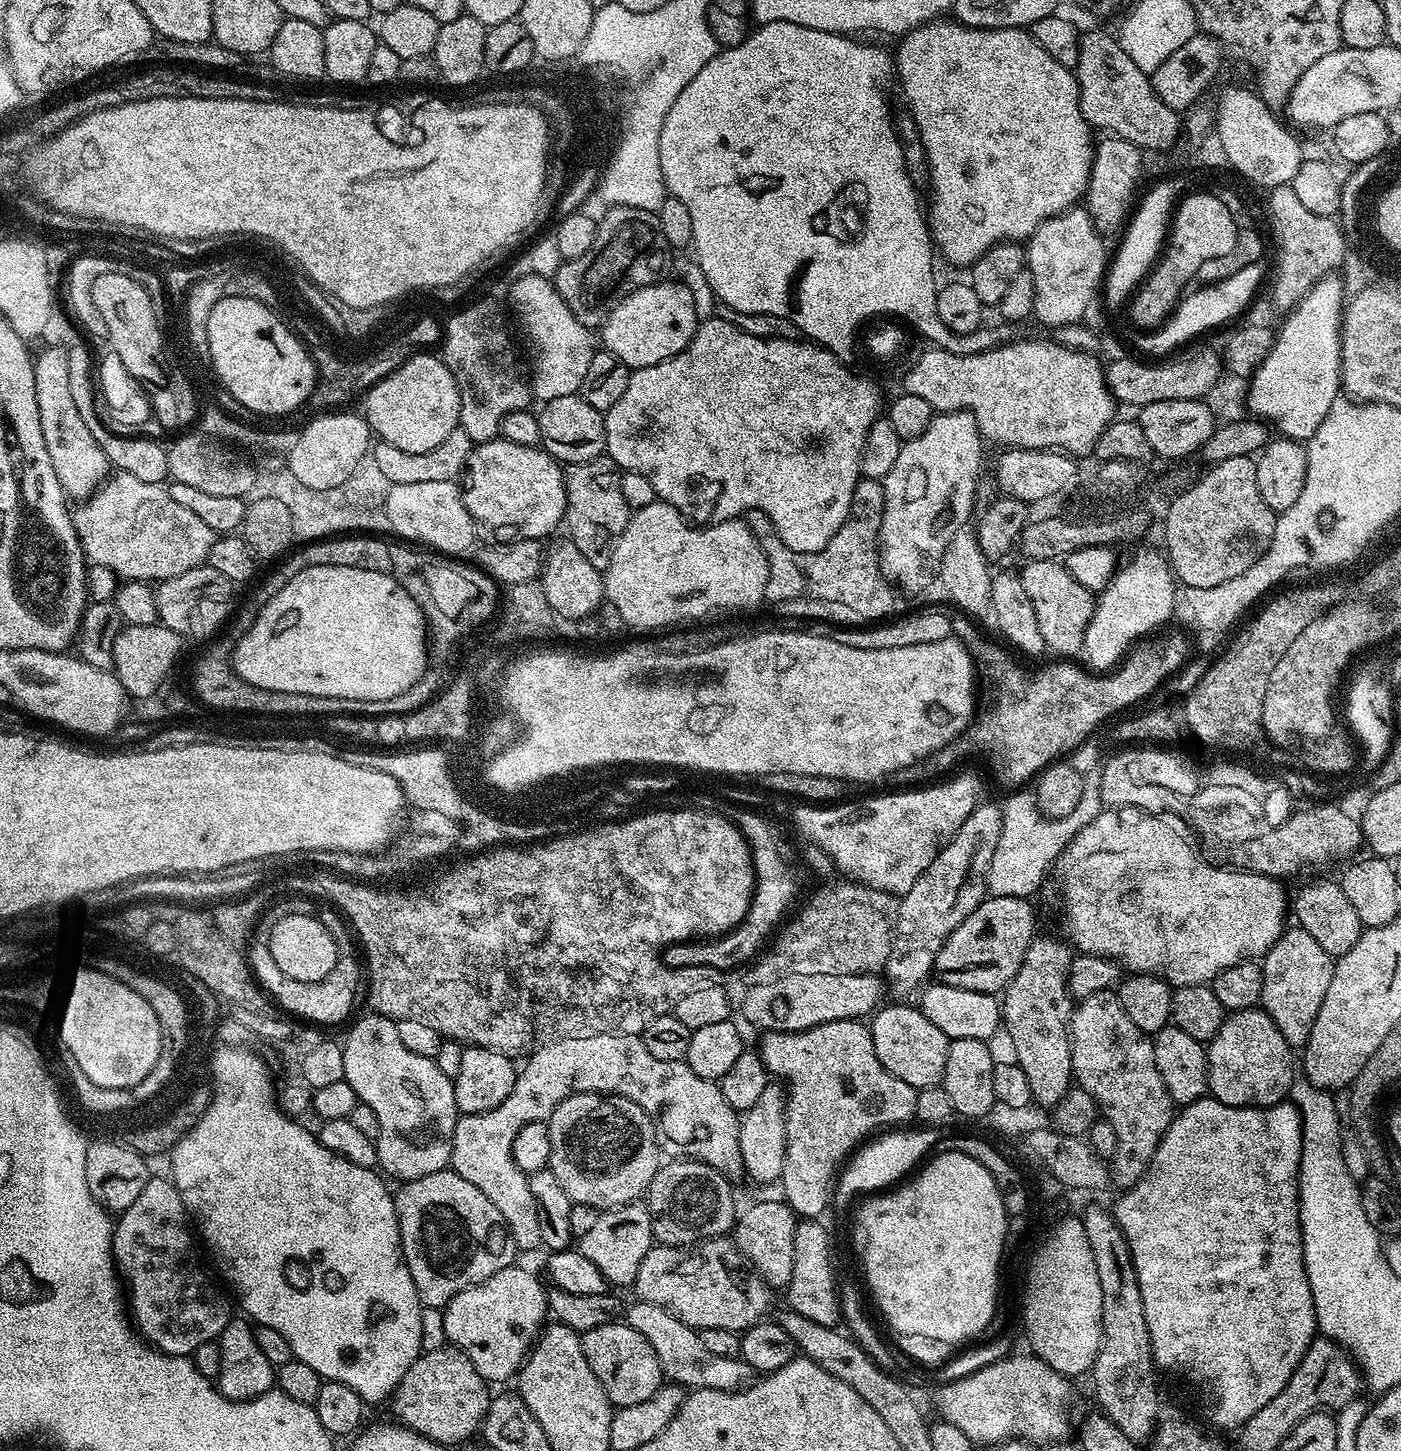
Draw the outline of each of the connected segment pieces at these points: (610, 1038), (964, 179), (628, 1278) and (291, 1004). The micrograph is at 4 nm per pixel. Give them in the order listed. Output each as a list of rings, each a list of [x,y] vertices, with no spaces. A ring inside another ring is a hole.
[[[592,1034],[582,1038],[562,1038],[552,1044],[546,1044],[536,1049],[523,1061],[517,1071],[514,1090],[506,1099],[494,1106],[494,1110],[486,1110],[482,1114],[461,1115],[454,1126],[452,1135],[451,1171],[457,1172],[466,1182],[478,1186],[490,1202],[502,1214],[508,1233],[516,1243],[521,1253],[532,1252],[541,1247],[542,1233],[538,1227],[538,1206],[534,1206],[534,1194],[530,1194],[528,1176],[518,1166],[512,1157],[514,1134],[522,1126],[539,1120],[547,1121],[549,1116],[566,1098],[576,1092],[598,1092],[606,1096],[621,1096],[638,1106],[649,1116],[656,1126],[656,1143],[660,1145],[661,1153],[672,1158],[697,1160],[718,1170],[723,1176],[738,1178],[744,1176],[744,1163],[740,1149],[740,1116],[722,1098],[722,1090],[715,1080],[698,1078],[694,1070],[684,1060],[663,1060],[654,1058],[650,1050],[646,1050],[640,1036],[619,1036],[618,1034]]]
[[[937,18],[921,28],[904,33],[899,44],[900,49],[894,52],[894,68],[900,71],[900,84],[908,99],[907,111],[911,112],[914,122],[918,122],[918,134],[922,134],[922,146],[926,146],[926,158],[930,166],[928,179],[931,191],[936,191],[932,212],[930,208],[930,231],[939,255],[941,252],[950,263],[967,269],[994,245],[1027,241],[1042,222],[1062,214],[1068,208],[1077,207],[1083,201],[1092,169],[1094,129],[1086,122],[1080,109],[1080,87],[1075,71],[1050,58],[1050,54],[1046,54],[1046,50],[1034,42],[1031,31],[1022,28],[967,28],[955,18]]]
[[[644,1202],[624,1204],[621,1208],[609,1208],[597,1215],[594,1227],[578,1237],[578,1250],[590,1258],[590,1262],[608,1281],[609,1285],[620,1288],[635,1285],[638,1266],[642,1258],[654,1247],[648,1205]]]
[[[264,930],[257,931],[252,936],[247,945],[246,953],[247,963],[251,967],[251,974],[256,984],[277,1005],[281,1004],[288,1012],[293,1012],[296,1016],[301,1016],[304,1020],[313,1020],[316,1024],[340,1024],[352,1012],[352,1003],[356,1000],[356,987],[362,984],[362,968],[356,965],[356,960],[352,956],[337,955],[334,970],[326,974],[322,982],[298,982],[294,978],[291,980],[280,980],[280,972],[272,968],[275,963],[270,954],[268,945],[268,932]]]

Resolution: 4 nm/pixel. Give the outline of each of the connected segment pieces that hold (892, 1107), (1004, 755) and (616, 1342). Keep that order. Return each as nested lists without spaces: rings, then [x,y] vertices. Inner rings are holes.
[[[860,1020],[826,1022],[808,1028],[805,1032],[764,1032],[761,1037],[758,1051],[769,1073],[774,1071],[776,1066],[776,1054],[820,1054],[820,1068],[810,1070],[812,1064],[804,1062],[800,1078],[794,1082],[794,1088],[786,1088],[786,1158],[778,1184],[779,1187],[784,1187],[784,1203],[791,1206],[797,1217],[823,1217],[823,1212],[830,1207],[833,1199],[838,1166],[843,1165],[873,1134],[893,1126],[907,1125],[907,1120],[911,1121],[916,1114],[917,1089],[902,1082],[902,1078],[894,1078],[894,1074],[890,1074],[890,1070],[886,1070],[886,1066],[878,1062],[878,1054],[874,1054],[872,1029]]]
[[[967,614],[957,617],[954,629],[956,639],[977,653],[984,652],[985,658],[992,660],[988,664],[990,675],[1008,680],[1009,692],[1004,700],[1004,708],[997,710],[996,720],[977,719],[967,732],[955,736],[949,744],[936,752],[916,760],[910,766],[902,766],[902,770],[886,774],[882,781],[885,789],[907,790],[939,782],[953,770],[959,769],[963,765],[960,763],[971,756],[981,756],[988,760],[993,778],[1004,790],[1023,789],[1027,780],[1035,781],[1057,757],[1064,758],[1076,751],[1103,720],[1108,720],[1115,712],[1138,703],[1160,683],[1164,684],[1169,678],[1176,676],[1189,655],[1188,640],[1183,636],[1185,633],[1164,630],[1141,639],[1125,655],[1119,667],[1107,674],[1097,674],[1064,658],[1057,659],[1052,662],[1056,664],[1048,664],[1037,672],[1027,672],[1019,664],[1021,661],[1003,643],[995,644],[984,637],[983,630],[976,625],[979,623],[973,617]]]
[[[613,1322],[594,1326],[594,1330],[586,1330],[581,1335],[582,1354],[586,1354],[586,1362],[590,1362],[590,1370],[594,1370],[594,1378],[602,1382],[602,1390],[606,1390],[608,1401],[616,1408],[634,1406],[637,1402],[646,1402],[650,1394],[658,1391],[665,1383],[664,1371],[660,1369],[658,1354],[654,1354],[654,1346],[638,1334],[626,1322]]]

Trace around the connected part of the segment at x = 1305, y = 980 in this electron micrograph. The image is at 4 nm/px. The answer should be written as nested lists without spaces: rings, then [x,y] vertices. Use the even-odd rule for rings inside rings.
[[[1299,926],[1285,927],[1274,946],[1262,957],[1264,973],[1259,1007],[1274,1022],[1274,1026],[1278,1026],[1278,1034],[1286,1038],[1289,1048],[1293,1050],[1303,1049],[1310,1038],[1310,1030],[1314,1030],[1314,1018],[1318,1018],[1318,1010],[1322,1010],[1322,1001],[1326,998],[1326,989],[1330,987],[1333,963],[1334,957],[1326,954],[1313,936],[1306,934],[1306,930]]]

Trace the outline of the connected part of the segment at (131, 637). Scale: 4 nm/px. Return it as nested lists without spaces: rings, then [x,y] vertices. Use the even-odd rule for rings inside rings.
[[[159,622],[150,626],[134,626],[129,624],[121,627],[120,633],[112,647],[114,662],[112,668],[124,688],[125,693],[133,699],[157,695],[164,680],[172,672],[176,659],[186,644],[185,637],[170,630]]]

